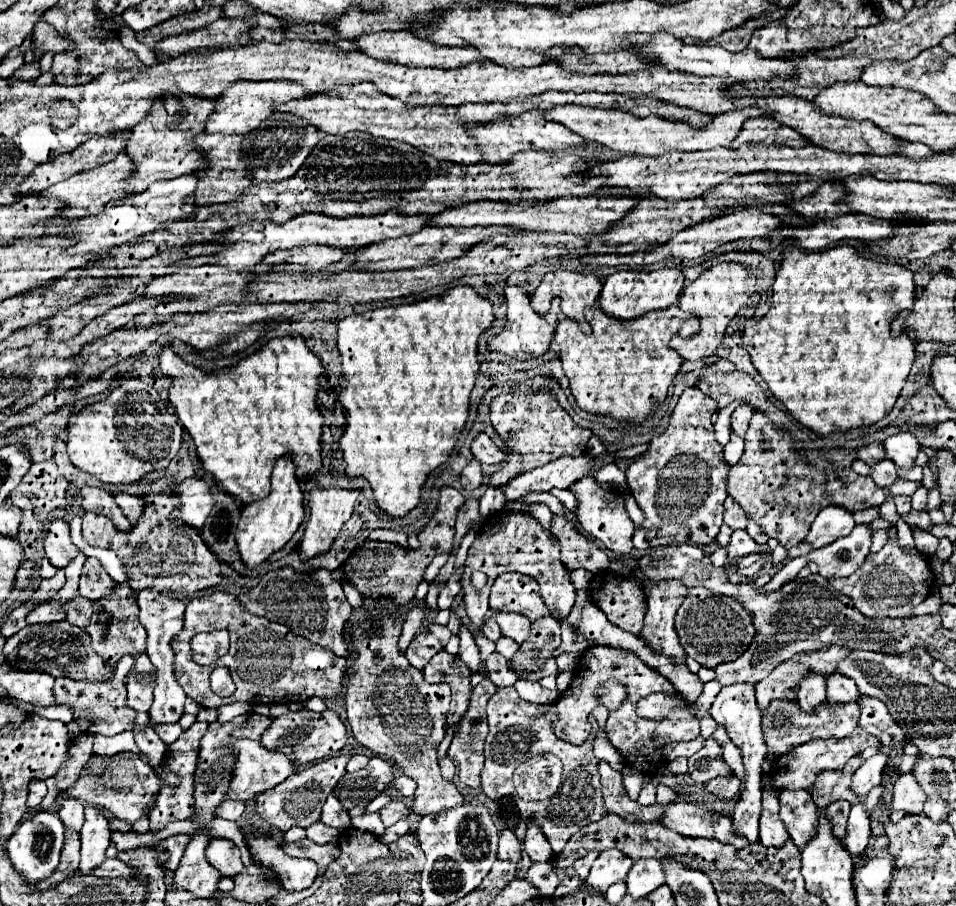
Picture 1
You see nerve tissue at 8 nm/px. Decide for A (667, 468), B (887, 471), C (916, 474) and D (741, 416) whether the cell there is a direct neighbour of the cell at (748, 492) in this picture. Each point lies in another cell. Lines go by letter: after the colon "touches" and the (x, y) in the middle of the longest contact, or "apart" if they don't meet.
A: touches (726, 481)
B: touches (882, 486)
C: touches (909, 480)
D: touches (748, 424)

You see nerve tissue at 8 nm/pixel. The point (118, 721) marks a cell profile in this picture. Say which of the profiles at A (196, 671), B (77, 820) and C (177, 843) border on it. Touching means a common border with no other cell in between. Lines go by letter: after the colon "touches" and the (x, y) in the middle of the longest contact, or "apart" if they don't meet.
A: apart
B: apart
C: apart

